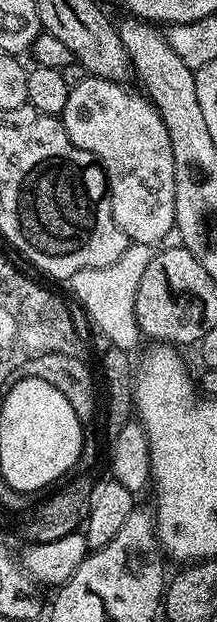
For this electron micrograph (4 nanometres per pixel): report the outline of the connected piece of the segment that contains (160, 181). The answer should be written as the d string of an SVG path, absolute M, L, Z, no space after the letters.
M88 75L77 86L71 88L69 98L65 102L65 110L61 114L61 119L69 138L81 150L93 154L95 159L103 165L103 171L107 174L107 191L111 202L111 213L115 219L115 224L121 229L128 238L128 241L136 244L158 245L163 241L170 227L175 226L175 183L173 182L173 146L169 146L169 130L165 130L165 122L157 114L157 110L151 105L146 95L138 91L130 92L126 83L117 80L106 80L100 76Z

